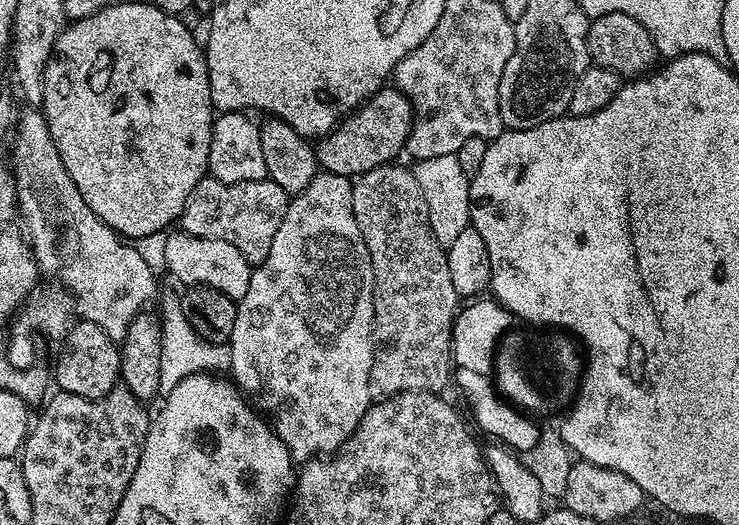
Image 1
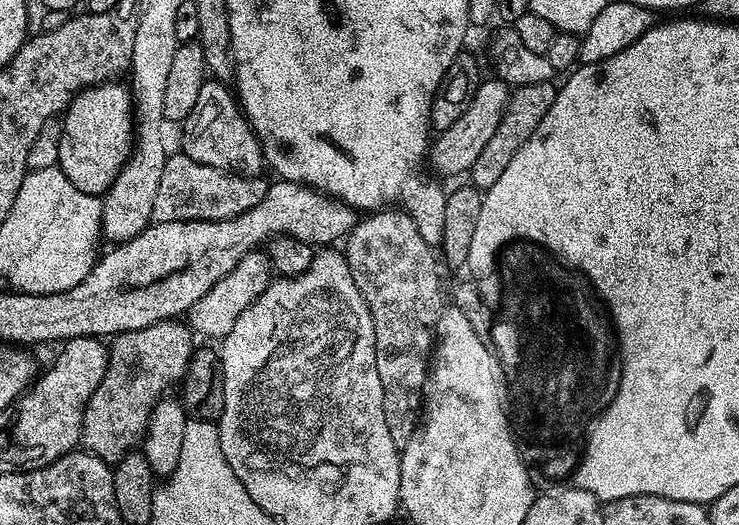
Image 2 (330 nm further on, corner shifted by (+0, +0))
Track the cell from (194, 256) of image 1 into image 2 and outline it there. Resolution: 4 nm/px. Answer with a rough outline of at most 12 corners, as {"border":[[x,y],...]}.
{"border":[[267,251],[247,252],[186,314],[223,341],[272,284]]}

